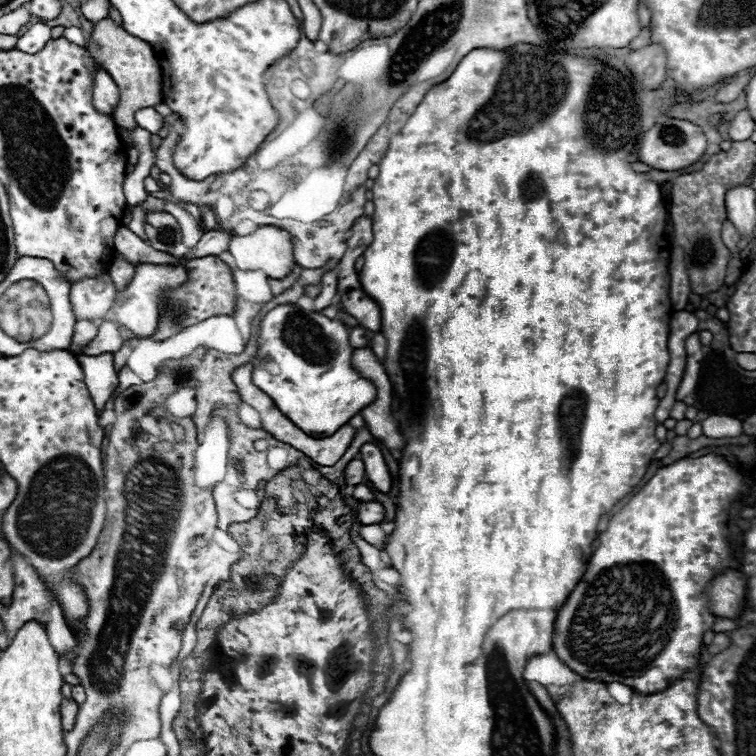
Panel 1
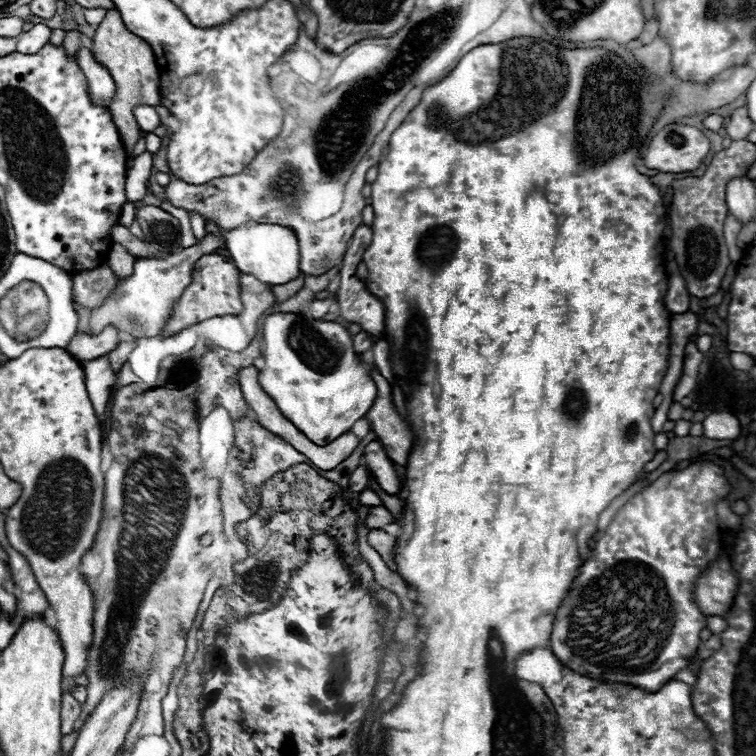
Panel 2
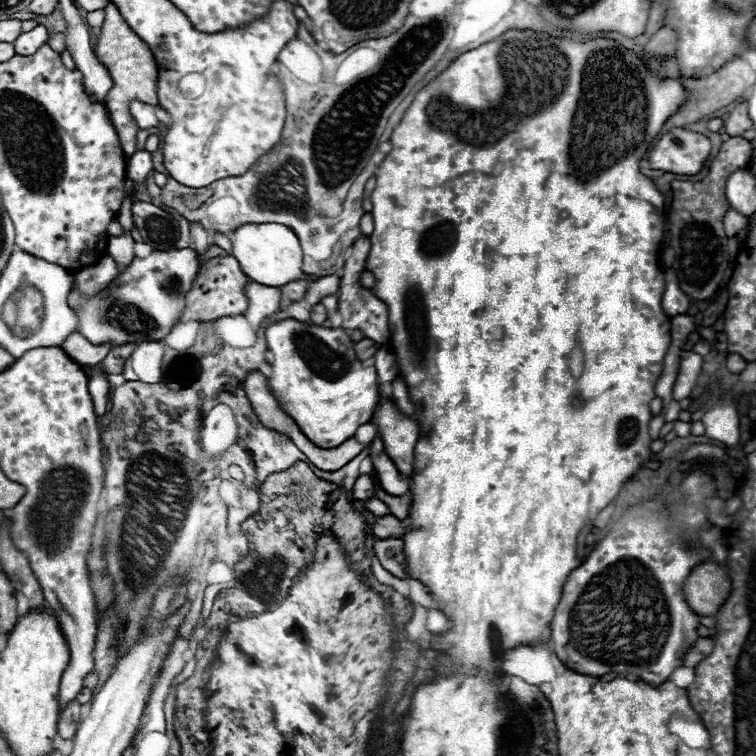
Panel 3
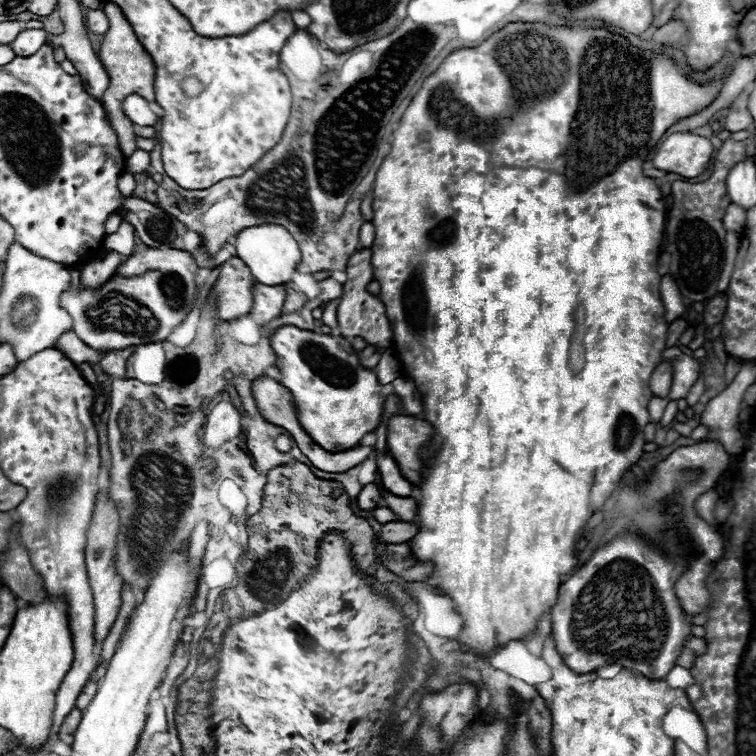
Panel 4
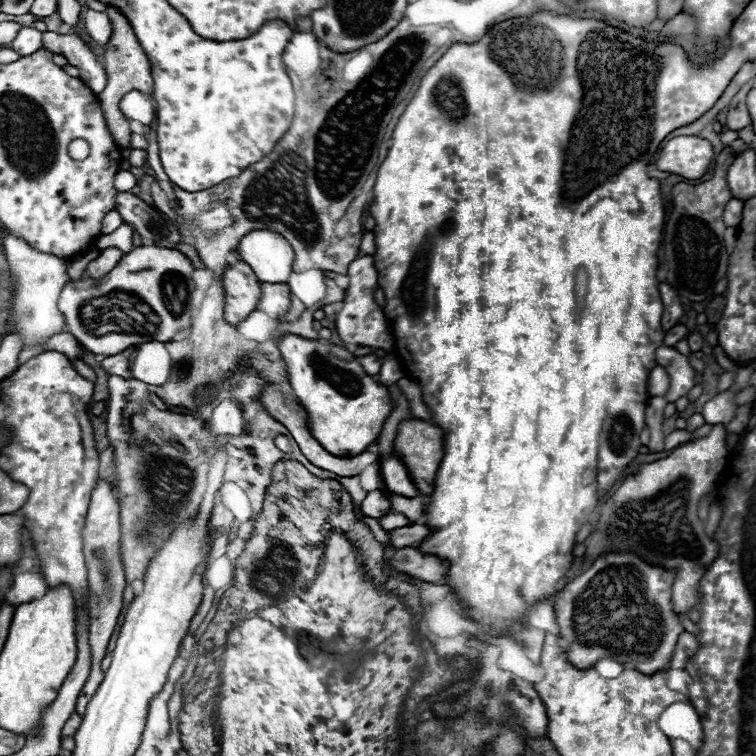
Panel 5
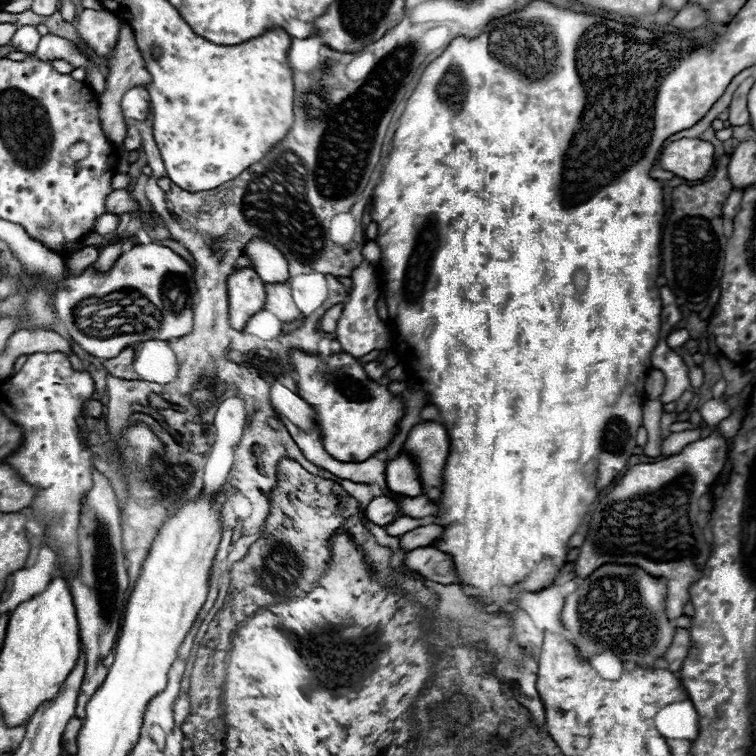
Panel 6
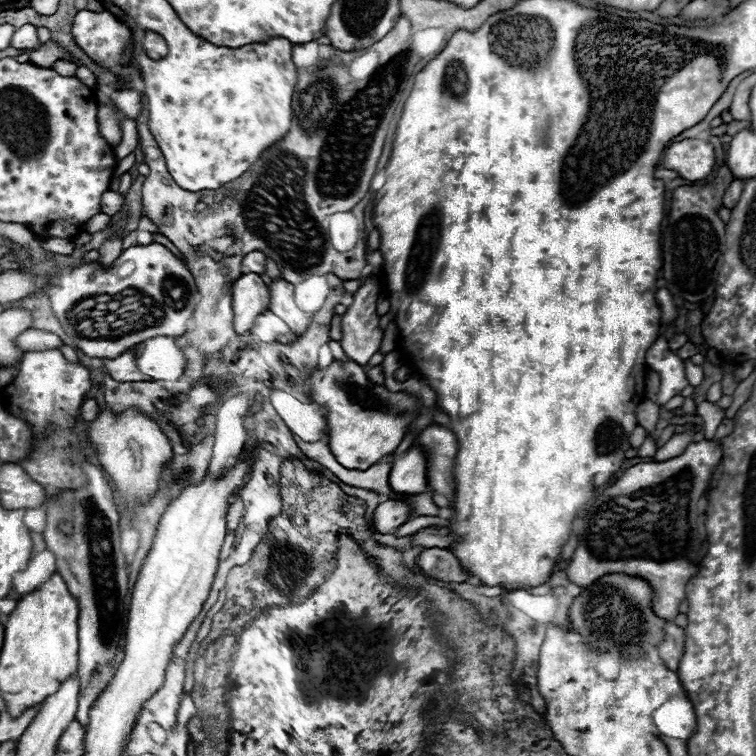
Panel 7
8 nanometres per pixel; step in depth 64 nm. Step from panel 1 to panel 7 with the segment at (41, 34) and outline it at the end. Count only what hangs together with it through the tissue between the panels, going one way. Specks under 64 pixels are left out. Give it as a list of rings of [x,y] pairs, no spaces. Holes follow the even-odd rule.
[[[24,24],[20,28],[16,28],[12,40],[10,40],[10,46],[18,48],[18,50],[36,50],[38,48],[38,34],[36,34],[36,26],[32,24]]]

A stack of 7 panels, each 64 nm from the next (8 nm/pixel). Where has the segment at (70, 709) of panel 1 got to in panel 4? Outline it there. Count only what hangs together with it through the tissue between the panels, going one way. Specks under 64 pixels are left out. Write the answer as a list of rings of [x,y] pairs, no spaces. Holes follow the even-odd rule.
[[[74,706],[74,710],[70,710],[70,714],[64,718],[64,722],[62,722],[62,726],[60,726],[60,738],[62,738],[66,744],[72,742],[72,736],[74,736],[74,732],[76,732],[80,720],[82,720],[82,710],[78,710],[78,708]]]

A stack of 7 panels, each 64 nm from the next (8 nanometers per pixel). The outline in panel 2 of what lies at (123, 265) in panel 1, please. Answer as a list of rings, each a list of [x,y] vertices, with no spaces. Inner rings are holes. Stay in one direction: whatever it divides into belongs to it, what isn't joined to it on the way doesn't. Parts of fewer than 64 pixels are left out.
[[[112,244],[110,252],[108,252],[108,266],[114,270],[116,278],[128,278],[134,270],[134,256],[130,256],[120,244]]]

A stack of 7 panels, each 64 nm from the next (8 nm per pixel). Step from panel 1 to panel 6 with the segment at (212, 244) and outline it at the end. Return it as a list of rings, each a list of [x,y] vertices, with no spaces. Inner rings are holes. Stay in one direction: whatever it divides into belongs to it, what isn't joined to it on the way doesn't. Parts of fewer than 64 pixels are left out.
[[[152,242],[152,244],[132,246],[116,260],[116,264],[108,272],[98,274],[92,268],[86,268],[78,276],[68,276],[56,290],[54,308],[74,342],[80,344],[88,354],[106,360],[118,356],[126,346],[134,342],[174,340],[188,334],[192,330],[194,294],[196,294],[196,282],[192,276],[192,266],[170,248]],[[112,292],[122,294],[122,298],[114,308],[110,308],[108,302],[100,306],[84,304],[84,298],[106,296]]]

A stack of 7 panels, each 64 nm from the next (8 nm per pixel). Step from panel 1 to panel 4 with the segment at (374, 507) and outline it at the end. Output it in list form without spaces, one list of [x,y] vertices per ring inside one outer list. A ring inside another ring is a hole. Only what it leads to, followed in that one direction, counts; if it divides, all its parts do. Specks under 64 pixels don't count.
[[[386,522],[382,524],[382,530],[378,534],[378,540],[380,542],[392,542],[392,544],[398,544],[398,542],[408,542],[410,538],[414,538],[414,534],[418,532],[418,526],[410,524],[410,522]]]

